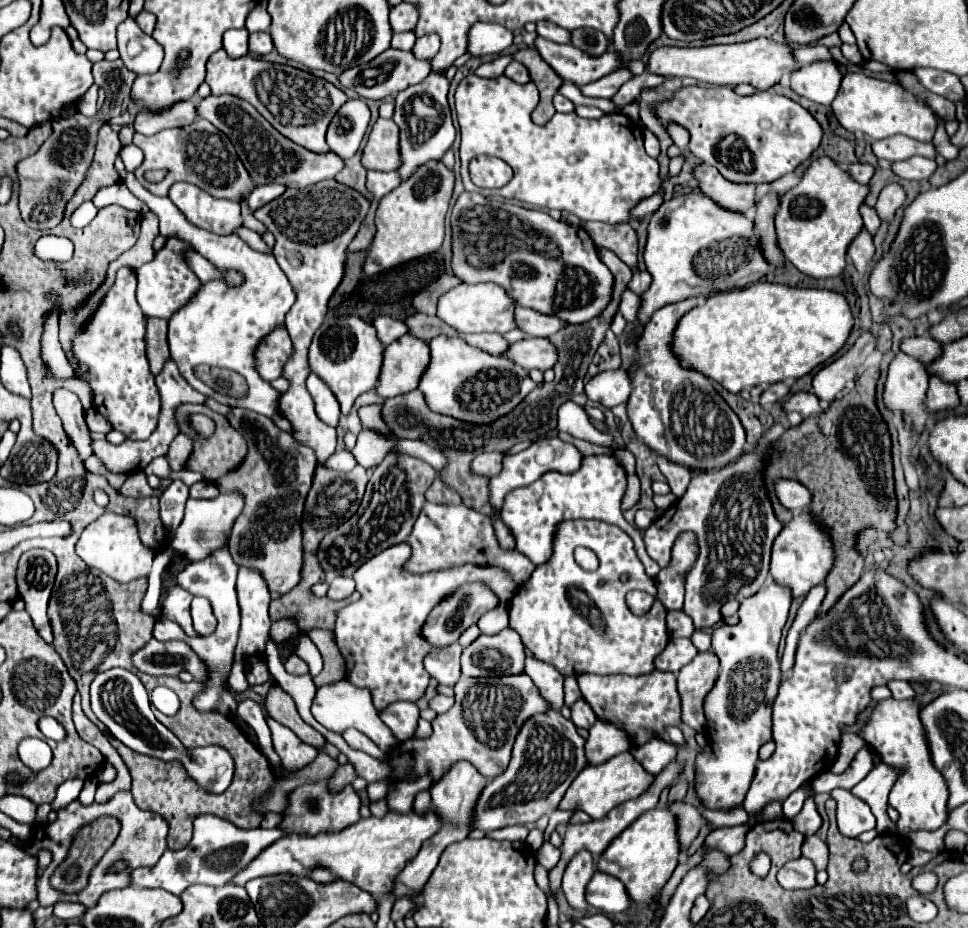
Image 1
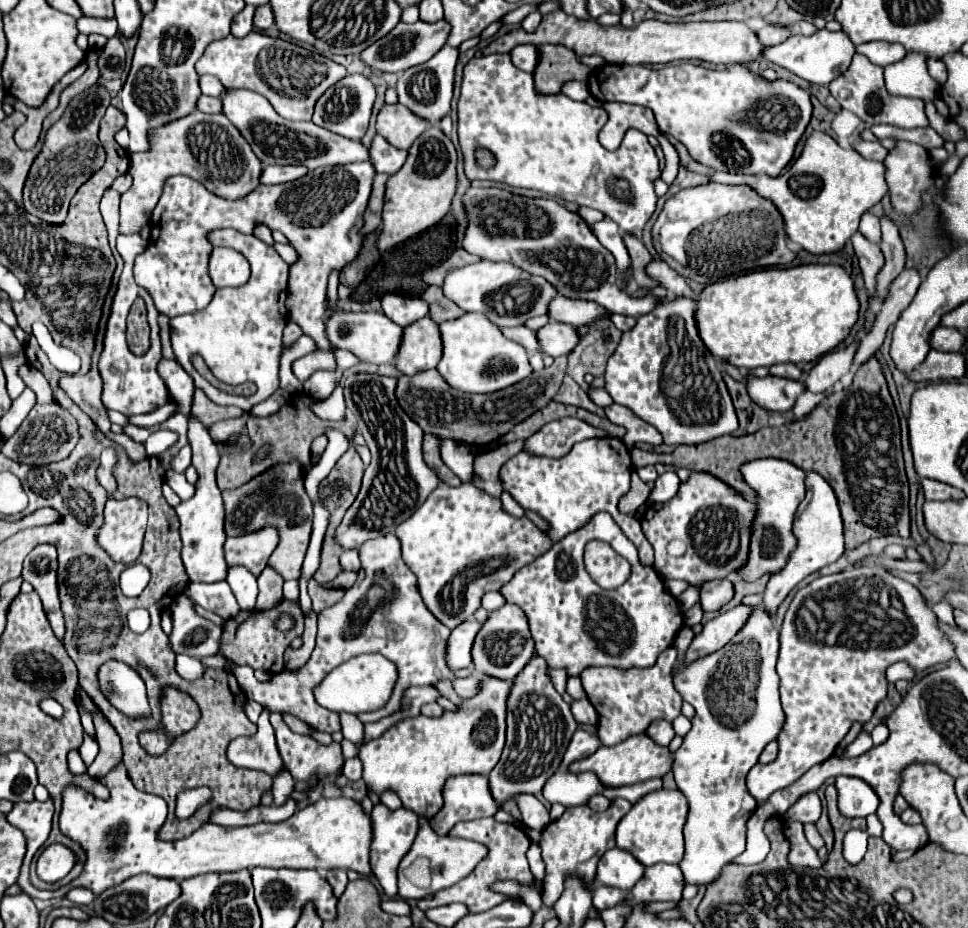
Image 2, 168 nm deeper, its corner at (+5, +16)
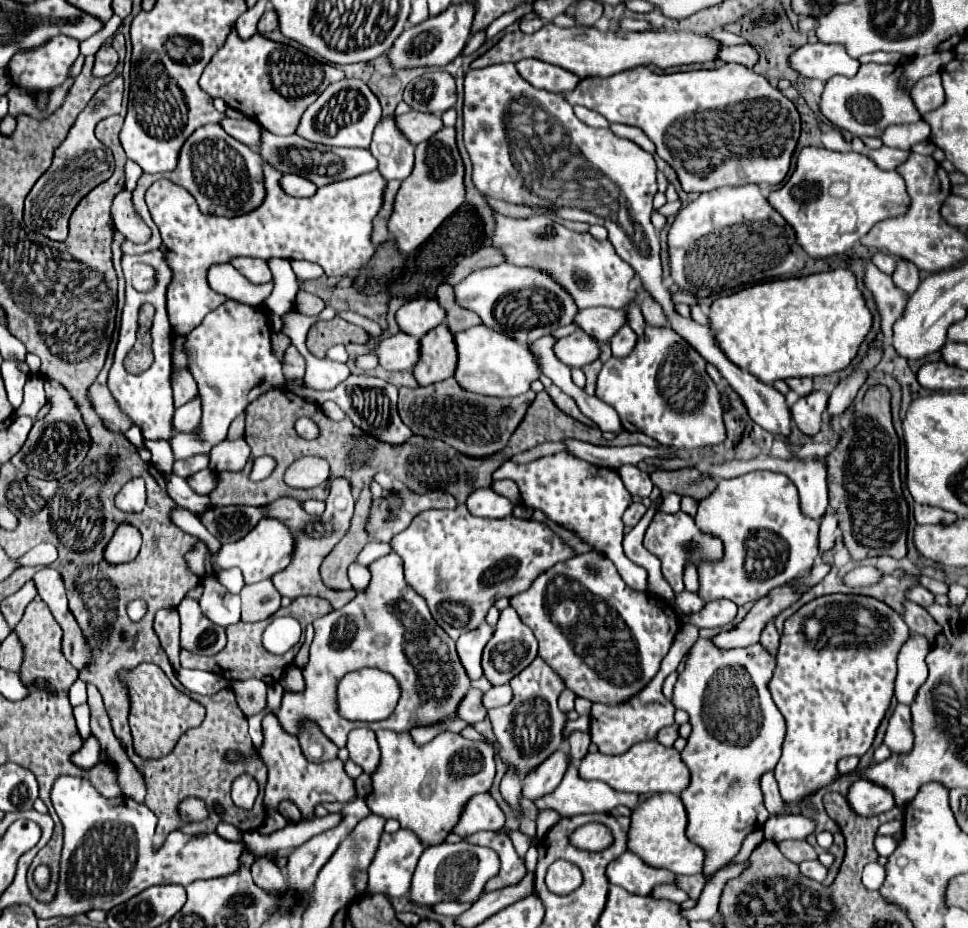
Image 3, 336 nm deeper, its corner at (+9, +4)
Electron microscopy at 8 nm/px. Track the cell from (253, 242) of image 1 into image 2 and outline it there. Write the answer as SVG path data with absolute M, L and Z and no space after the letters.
M275 242L274 249L288 265L294 264L299 258L297 252L290 245Z

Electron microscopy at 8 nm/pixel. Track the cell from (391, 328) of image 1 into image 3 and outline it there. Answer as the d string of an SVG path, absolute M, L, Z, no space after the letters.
M418 298L406 302L396 312L396 324L400 326L400 330L418 338L442 322L444 322L444 310L438 306L436 300Z

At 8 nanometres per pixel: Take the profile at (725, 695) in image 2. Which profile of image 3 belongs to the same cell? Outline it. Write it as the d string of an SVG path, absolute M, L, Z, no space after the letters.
M700 638L690 648L686 666L680 672L678 682L674 686L672 704L680 710L686 710L692 724L692 734L686 740L686 748L680 752L682 762L690 770L690 784L688 788L682 790L680 798L688 812L686 838L692 840L694 844L700 844L700 848L704 850L702 866L704 878L712 876L716 870L730 864L734 856L740 852L744 838L756 828L762 828L762 824L770 816L768 810L764 808L758 780L766 770L774 770L776 762L780 760L782 740L786 736L784 724L786 720L782 720L782 714L778 712L768 690L774 666L776 666L774 656L770 656L766 648L762 648L762 644L720 650L714 644L710 644L710 640Z

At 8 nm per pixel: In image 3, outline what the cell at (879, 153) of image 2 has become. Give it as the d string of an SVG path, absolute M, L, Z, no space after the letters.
M882 146L878 150L868 150L866 156L870 160L874 160L874 164L882 170L894 170L898 164L902 164L906 160L910 152L904 152L904 150L896 150L896 148L888 148L888 146Z

